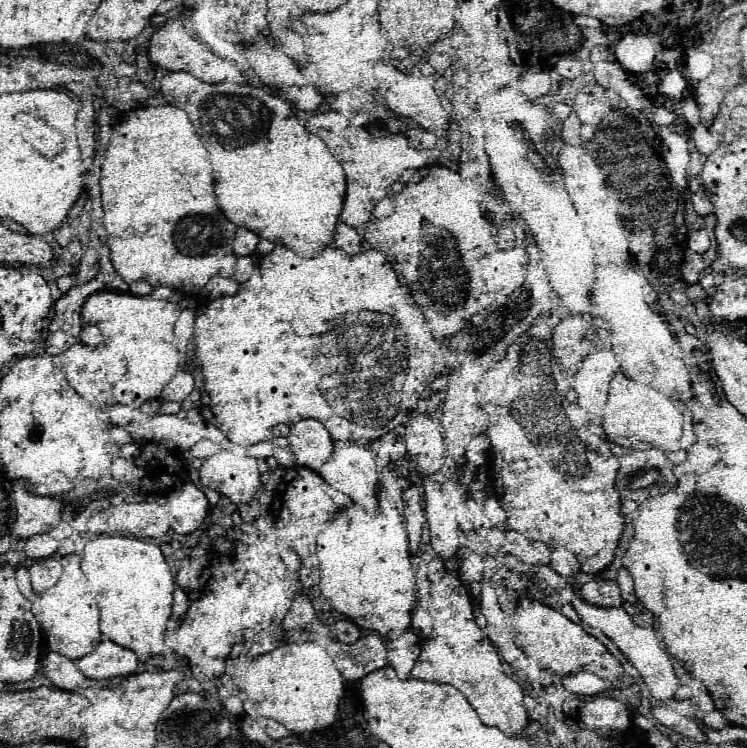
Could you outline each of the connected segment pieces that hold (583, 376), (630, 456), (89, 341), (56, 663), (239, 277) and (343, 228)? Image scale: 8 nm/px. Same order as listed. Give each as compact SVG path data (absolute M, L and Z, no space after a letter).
M592 349L572 373L576 403L594 413L594 409L606 401L606 387L612 375L618 371L618 361L608 349Z
M642 447L640 451L624 451L618 457L618 471L614 487L620 499L642 501L656 493L668 491L676 483L674 471L670 471L668 457L656 447Z
M86 325L86 327L82 329L78 341L84 343L84 345L88 345L88 347L94 347L94 345L102 343L102 331L100 331L96 325Z
M52 651L46 659L46 673L56 687L66 689L66 691L98 685L98 681L92 681L90 677L82 675L82 671L78 671L78 665L72 659L56 651Z
M238 257L236 259L236 275L234 275L234 281L242 285L242 283L246 283L250 279L250 275L252 275L252 263L250 263L250 259L248 257Z
M336 221L334 231L332 231L332 245L346 253L356 253L358 251L358 233L350 225Z

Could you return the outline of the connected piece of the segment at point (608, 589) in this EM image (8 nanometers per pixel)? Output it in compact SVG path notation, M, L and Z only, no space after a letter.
M592 579L588 583L584 583L580 587L580 595L594 603L594 605L602 605L602 607L612 607L612 605L620 605L620 593L618 593L618 585L612 579Z

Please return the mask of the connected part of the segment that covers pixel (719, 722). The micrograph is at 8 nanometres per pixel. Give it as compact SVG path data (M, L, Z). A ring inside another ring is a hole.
M717 709L704 715L704 719L702 719L702 725L704 725L704 727L710 727L714 730L719 730L726 724L727 721L724 715Z

